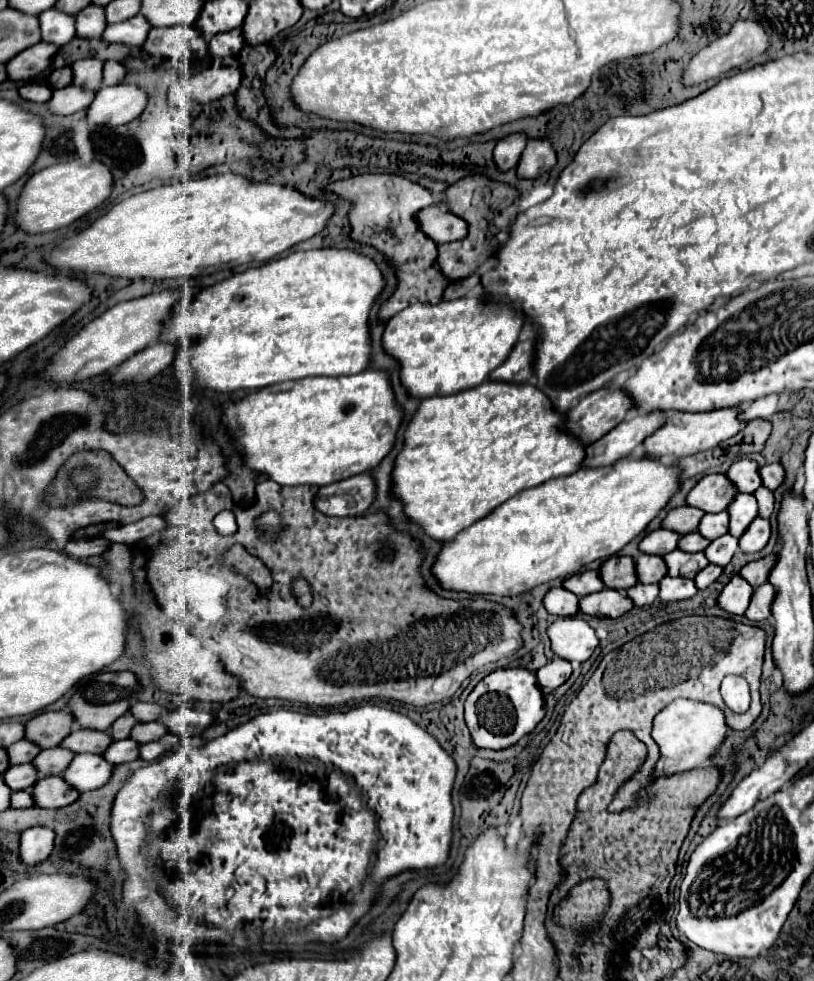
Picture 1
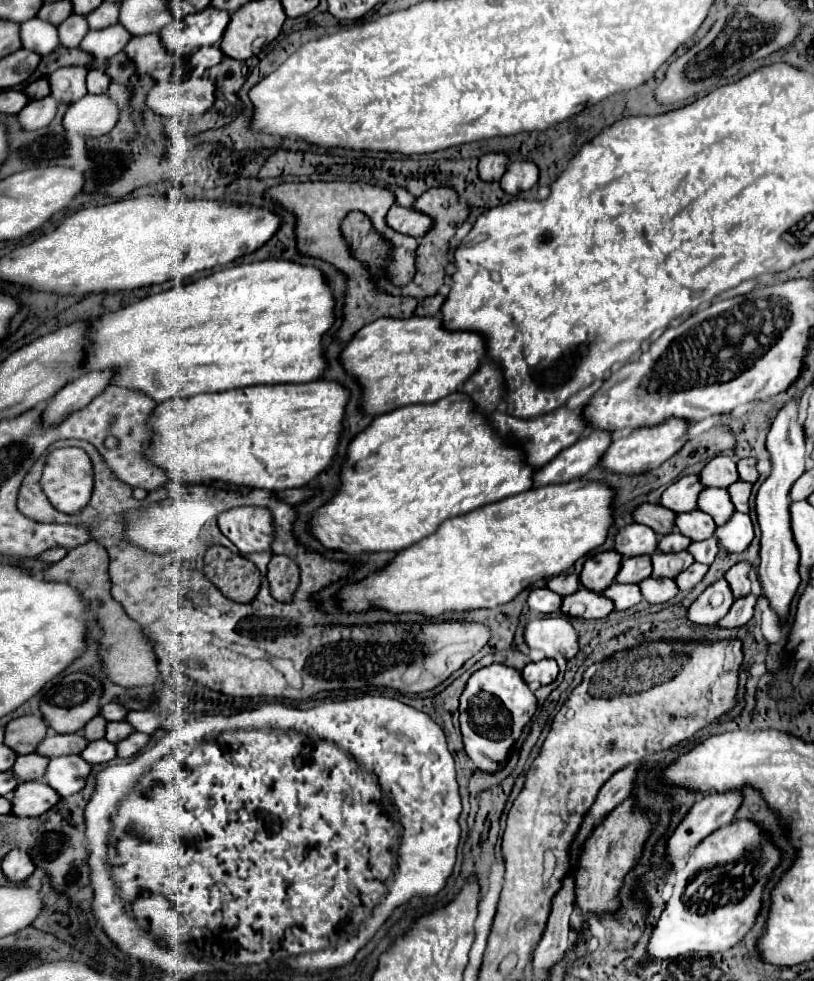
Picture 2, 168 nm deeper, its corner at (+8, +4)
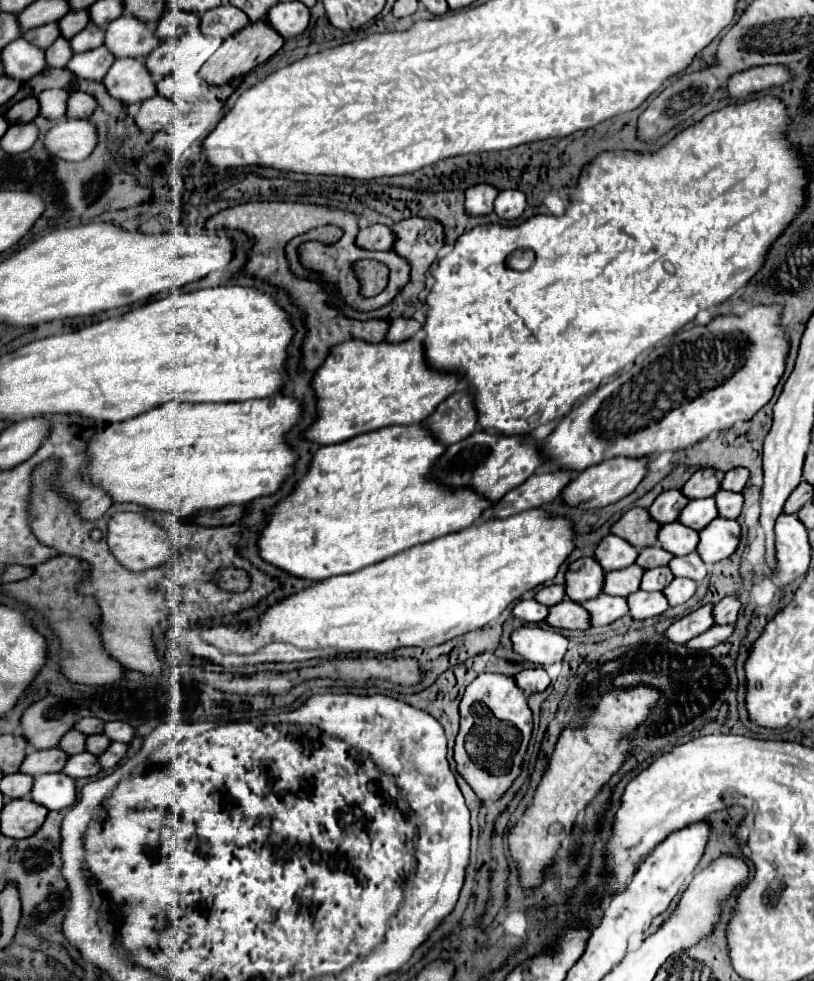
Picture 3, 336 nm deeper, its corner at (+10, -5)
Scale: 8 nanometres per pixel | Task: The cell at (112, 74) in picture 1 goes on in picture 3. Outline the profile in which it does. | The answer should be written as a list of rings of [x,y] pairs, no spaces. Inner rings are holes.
[[[77,90],[77,92],[71,92],[71,96],[69,96],[65,116],[67,118],[89,118],[95,108],[97,108],[95,98]]]

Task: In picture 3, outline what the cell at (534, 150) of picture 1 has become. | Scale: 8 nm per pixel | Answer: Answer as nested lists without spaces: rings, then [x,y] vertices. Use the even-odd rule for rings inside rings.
[[[503,190],[495,198],[495,214],[501,220],[517,220],[525,210],[525,194],[519,190]]]

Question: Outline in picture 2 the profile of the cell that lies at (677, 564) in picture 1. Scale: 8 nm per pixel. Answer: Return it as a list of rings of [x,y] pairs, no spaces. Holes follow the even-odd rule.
[[[679,551],[679,553],[653,553],[653,577],[677,577],[681,569],[687,569],[695,559],[691,559],[691,553]]]

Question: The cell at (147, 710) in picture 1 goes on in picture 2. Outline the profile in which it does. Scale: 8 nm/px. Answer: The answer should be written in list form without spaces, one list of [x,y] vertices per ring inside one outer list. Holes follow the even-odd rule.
[[[107,703],[101,707],[101,715],[107,717],[107,721],[123,721],[127,713],[129,709],[125,709],[121,703]]]

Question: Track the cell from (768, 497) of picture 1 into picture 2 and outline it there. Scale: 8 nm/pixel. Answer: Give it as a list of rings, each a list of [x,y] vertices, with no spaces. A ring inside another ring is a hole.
[[[737,481],[737,483],[733,483],[727,491],[729,491],[729,495],[731,495],[731,501],[733,501],[735,509],[741,511],[741,513],[749,513],[751,483],[747,483],[747,481]]]

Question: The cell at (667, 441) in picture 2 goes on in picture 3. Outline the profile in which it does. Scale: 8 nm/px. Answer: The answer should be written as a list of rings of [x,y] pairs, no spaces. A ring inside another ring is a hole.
[[[613,458],[609,462],[601,462],[597,466],[591,466],[589,470],[583,470],[577,478],[571,478],[571,482],[561,492],[561,500],[567,506],[575,506],[579,510],[595,510],[605,508],[627,494],[631,494],[637,484],[645,478],[649,460],[631,460],[631,458]]]

